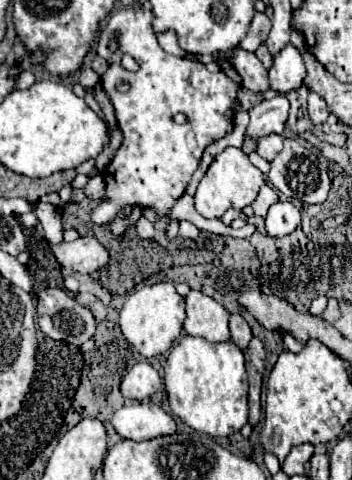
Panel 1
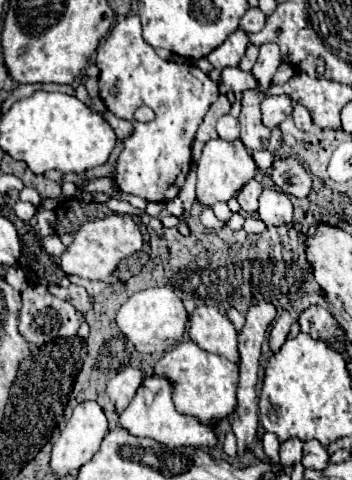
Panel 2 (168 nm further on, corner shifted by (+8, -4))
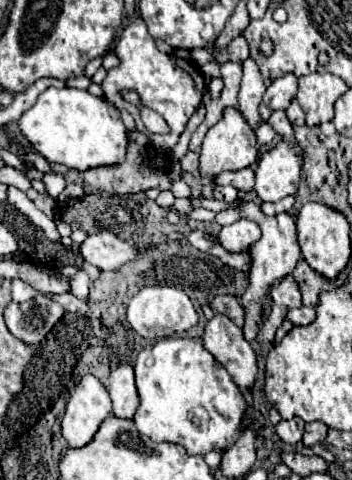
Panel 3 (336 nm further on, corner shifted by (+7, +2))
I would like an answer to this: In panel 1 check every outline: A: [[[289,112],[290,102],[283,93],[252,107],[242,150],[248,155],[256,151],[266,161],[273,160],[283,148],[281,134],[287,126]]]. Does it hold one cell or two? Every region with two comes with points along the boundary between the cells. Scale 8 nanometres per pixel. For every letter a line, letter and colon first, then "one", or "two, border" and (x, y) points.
A: two, border (280, 135), (278, 133), (268, 133), (257, 137), (254, 140), (256, 150)

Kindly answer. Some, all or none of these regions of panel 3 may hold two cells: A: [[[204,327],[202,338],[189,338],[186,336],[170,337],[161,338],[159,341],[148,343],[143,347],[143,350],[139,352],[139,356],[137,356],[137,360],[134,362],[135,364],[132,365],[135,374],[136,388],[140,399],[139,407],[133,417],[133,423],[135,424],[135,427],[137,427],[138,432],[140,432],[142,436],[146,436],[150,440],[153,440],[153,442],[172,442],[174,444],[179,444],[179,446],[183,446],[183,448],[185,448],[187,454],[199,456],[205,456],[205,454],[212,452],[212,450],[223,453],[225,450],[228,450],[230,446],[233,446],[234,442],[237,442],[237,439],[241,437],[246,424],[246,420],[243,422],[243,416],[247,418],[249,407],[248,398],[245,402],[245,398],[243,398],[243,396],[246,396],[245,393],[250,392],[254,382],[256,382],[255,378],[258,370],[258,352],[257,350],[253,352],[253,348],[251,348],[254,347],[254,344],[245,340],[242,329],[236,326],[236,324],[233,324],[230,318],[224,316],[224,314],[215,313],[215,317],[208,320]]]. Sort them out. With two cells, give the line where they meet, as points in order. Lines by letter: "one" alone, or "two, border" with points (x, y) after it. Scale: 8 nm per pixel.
A: two, border (202, 338), (203, 346), (227, 370), (235, 384), (245, 392)

